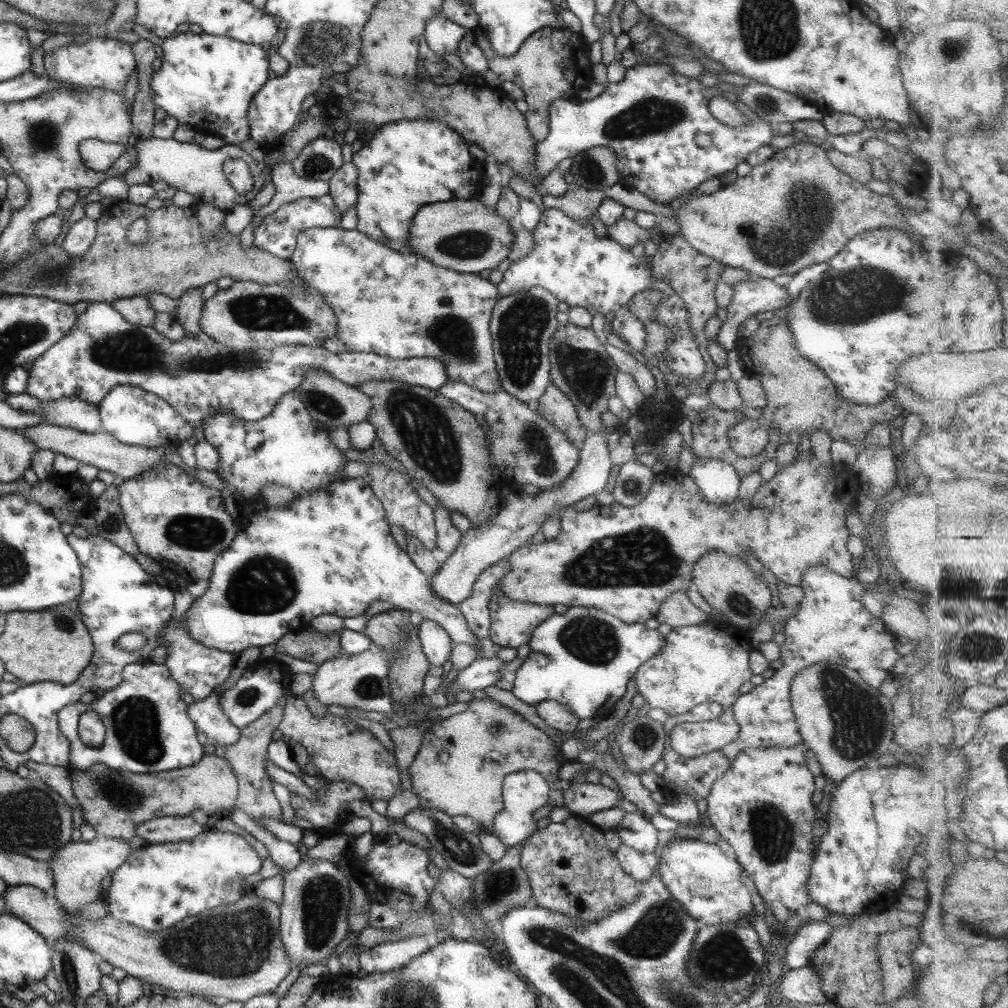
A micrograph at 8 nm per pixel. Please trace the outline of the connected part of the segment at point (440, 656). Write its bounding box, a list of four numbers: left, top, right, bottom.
[416,620,453,667]

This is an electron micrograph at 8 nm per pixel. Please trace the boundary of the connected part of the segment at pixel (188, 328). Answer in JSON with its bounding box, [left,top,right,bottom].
[175,286,204,336]

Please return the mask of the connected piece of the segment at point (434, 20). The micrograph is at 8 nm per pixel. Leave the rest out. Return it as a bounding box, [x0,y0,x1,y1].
[422,12,466,56]

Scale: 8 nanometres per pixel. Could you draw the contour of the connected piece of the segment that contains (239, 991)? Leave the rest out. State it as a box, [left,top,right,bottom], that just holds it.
[2,885,291,1003]

